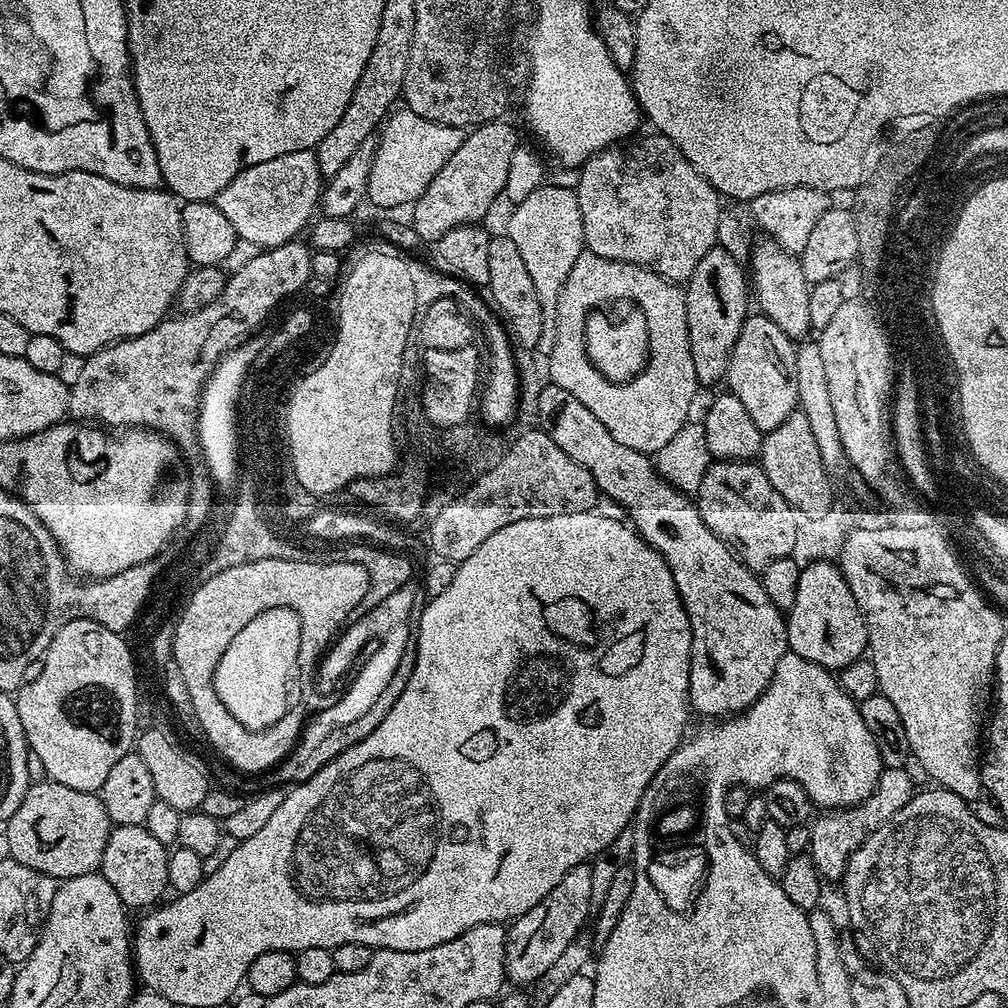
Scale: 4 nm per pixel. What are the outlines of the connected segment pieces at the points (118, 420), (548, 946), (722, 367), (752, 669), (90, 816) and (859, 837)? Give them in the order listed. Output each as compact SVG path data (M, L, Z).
M297 238L277 248L257 251L236 273L229 275L224 289L210 306L184 315L166 318L154 330L136 336L133 340L120 340L106 346L83 361L76 381L71 381L66 405L80 422L99 421L104 426L131 426L155 430L168 437L181 453L192 452L198 442L197 419L201 396L217 364L229 351L246 343L261 331L263 320L279 306L280 300L292 296L304 283L312 280L310 262L313 249Z
M591 863L574 866L574 870L570 870L566 874L566 878L562 878L562 882L558 882L558 886L554 886L554 890L550 890L550 894L546 894L546 898L542 898L542 902L538 902L538 906L526 910L526 914L522 914L517 920L511 921L507 925L504 975L509 985L524 986L520 984L527 984L527 986L532 986L537 981L543 981L546 970L565 953L566 946L573 942L576 935L585 931L584 923L587 920L589 923L590 913L594 908L592 891L596 888L596 880L592 877L592 867Z
M714 247L702 257L694 274L686 282L686 326L690 334L690 354L694 357L697 385L716 384L725 379L730 366L730 354L738 334L742 334L744 321L750 315L750 280L737 257L725 248Z
M545 383L538 394L538 414L539 427L556 443L558 450L570 454L574 462L590 470L597 489L605 497L622 505L631 527L654 550L658 550L666 566L670 566L670 574L684 603L692 635L688 687L691 711L701 712L704 716L716 716L712 718L731 718L745 712L764 693L778 662L789 651L785 613L776 608L774 602L770 602L759 575L751 572L735 552L726 546L726 542L722 542L722 538L718 538L714 530L702 522L702 514L696 509L695 499L677 489L670 480L665 480L657 472L649 453L622 446L622 442L617 442L610 435L610 430L606 430L606 426L602 426L602 422L598 422L598 418L594 418L594 414L590 414L590 410L586 410L578 398L574 398L574 394L562 390L562 386L557 384Z
M45 778L29 783L18 810L6 822L7 855L22 862L22 866L30 866L63 882L99 869L113 827L97 793L70 790L70 786Z
M904 767L884 768L874 790L863 802L854 804L850 808L834 808L820 814L824 816L817 815L810 824L812 837L808 847L814 866L820 871L821 877L825 881L839 881L846 870L850 854L854 854L854 850L858 850L858 846L866 842L869 834L878 830L878 826L894 818L900 807L910 802L912 795L914 795L914 785Z

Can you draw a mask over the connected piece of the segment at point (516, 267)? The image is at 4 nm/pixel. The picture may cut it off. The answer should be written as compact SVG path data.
M507 234L493 235L490 242L490 282L486 286L486 292L513 345L520 347L521 344L524 350L535 350L538 338L542 338L544 325L542 302L538 298L538 290L534 290L534 282L526 271L518 246L514 246Z

